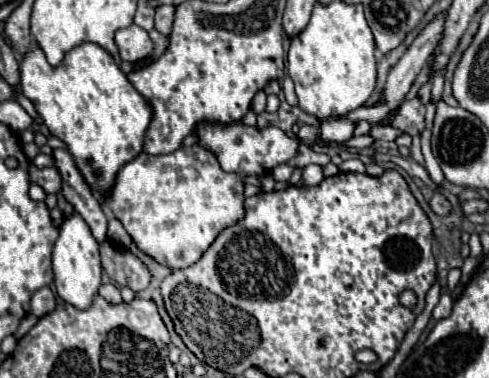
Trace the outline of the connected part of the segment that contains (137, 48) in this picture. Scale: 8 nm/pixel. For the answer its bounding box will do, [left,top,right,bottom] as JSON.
[115,24,153,62]

